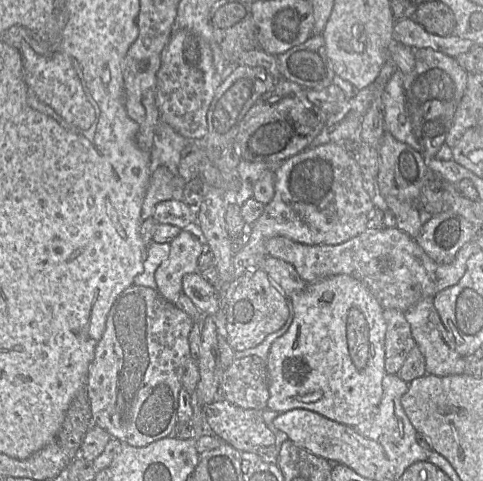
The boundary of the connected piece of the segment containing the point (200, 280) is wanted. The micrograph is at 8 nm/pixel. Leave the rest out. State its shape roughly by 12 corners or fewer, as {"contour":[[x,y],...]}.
{"contour":[[199,273],[185,275],[182,290],[202,314],[218,312],[218,294]]}

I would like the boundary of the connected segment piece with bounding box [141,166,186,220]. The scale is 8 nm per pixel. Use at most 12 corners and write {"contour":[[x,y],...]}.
{"contour":[[167,167],[150,177],[142,220],[152,217],[158,203],[182,200],[185,184]]}

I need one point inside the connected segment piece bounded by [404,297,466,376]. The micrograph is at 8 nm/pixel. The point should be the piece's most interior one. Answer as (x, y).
(431, 337)

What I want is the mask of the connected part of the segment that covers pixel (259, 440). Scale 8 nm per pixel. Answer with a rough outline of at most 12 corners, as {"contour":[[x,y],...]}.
{"contour":[[205,407],[214,434],[240,452],[276,443],[262,410]]}

